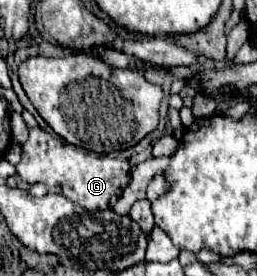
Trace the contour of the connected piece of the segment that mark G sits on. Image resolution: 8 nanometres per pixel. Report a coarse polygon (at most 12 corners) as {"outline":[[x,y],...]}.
{"outline":[[40,127],[16,171],[88,211],[112,209],[128,161]]}

